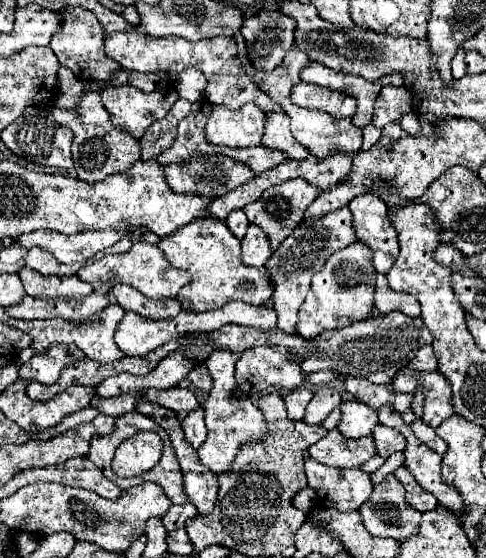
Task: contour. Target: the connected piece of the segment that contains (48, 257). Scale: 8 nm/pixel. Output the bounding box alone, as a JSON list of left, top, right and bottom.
[25,249,84,275]

